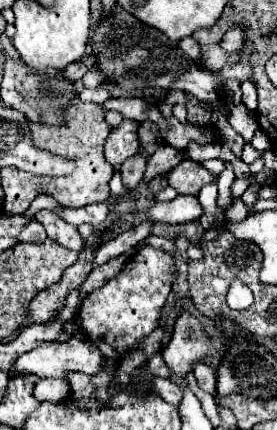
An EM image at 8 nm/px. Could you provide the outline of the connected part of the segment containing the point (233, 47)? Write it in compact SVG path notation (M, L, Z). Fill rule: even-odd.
M232 26L226 34L224 34L224 38L220 40L220 44L218 44L226 54L234 54L234 52L240 52L242 50L242 46L244 46L244 28L242 26Z

